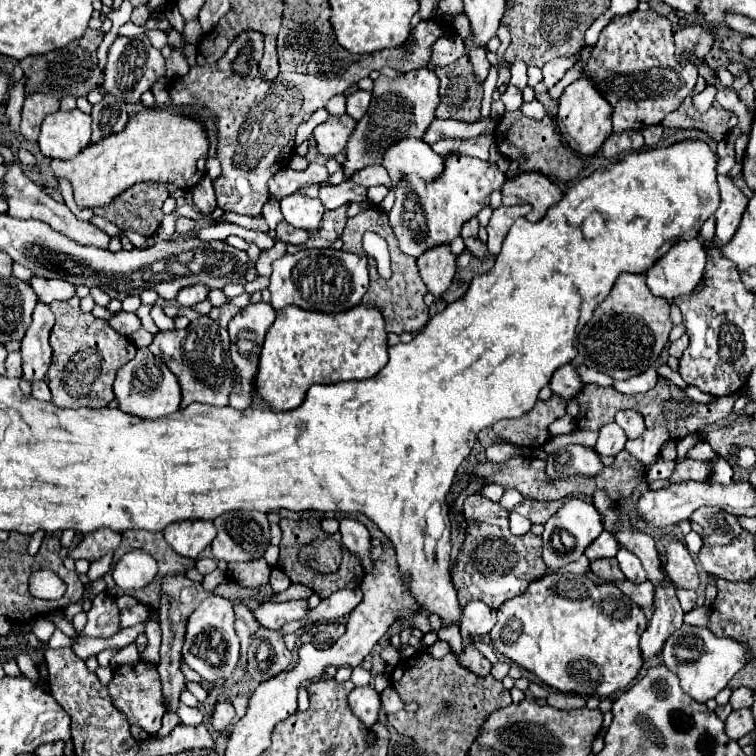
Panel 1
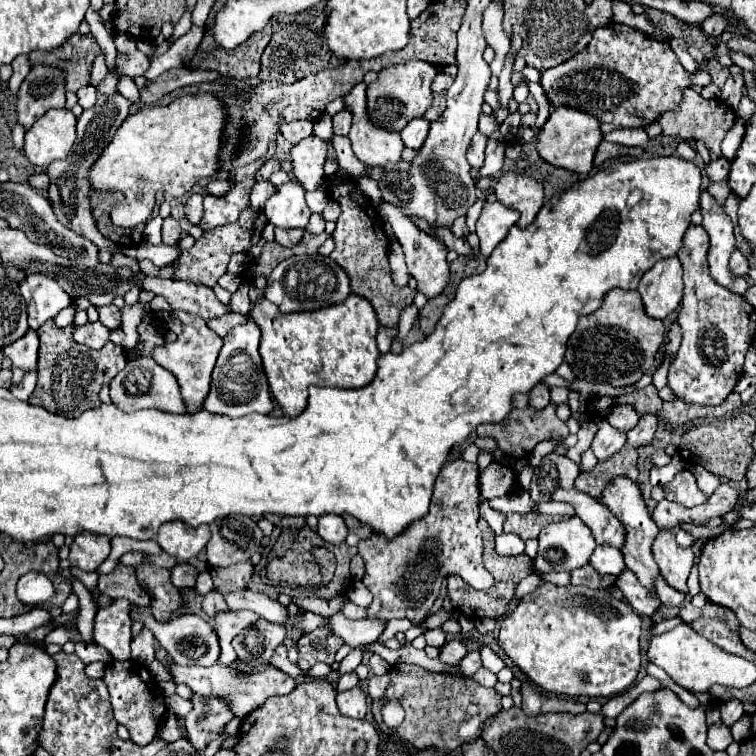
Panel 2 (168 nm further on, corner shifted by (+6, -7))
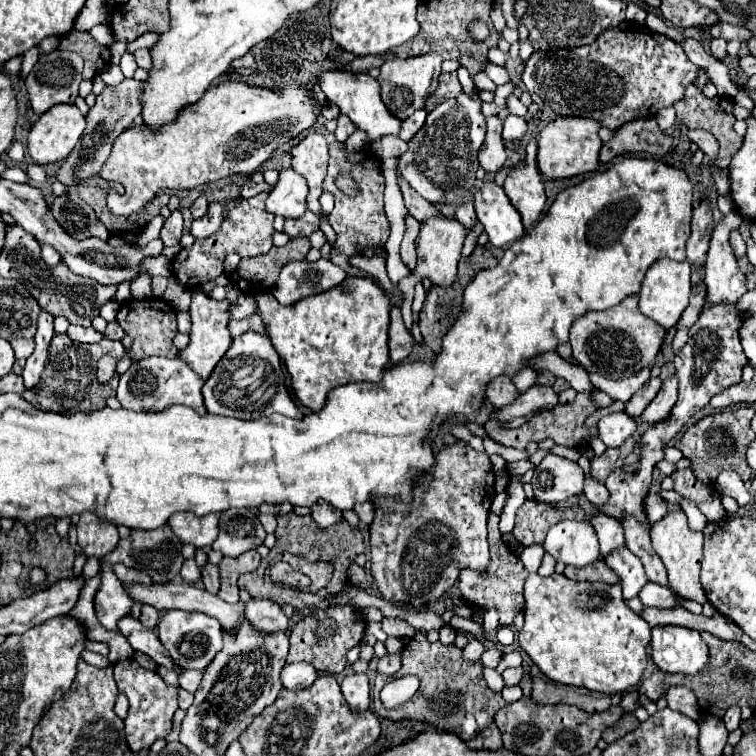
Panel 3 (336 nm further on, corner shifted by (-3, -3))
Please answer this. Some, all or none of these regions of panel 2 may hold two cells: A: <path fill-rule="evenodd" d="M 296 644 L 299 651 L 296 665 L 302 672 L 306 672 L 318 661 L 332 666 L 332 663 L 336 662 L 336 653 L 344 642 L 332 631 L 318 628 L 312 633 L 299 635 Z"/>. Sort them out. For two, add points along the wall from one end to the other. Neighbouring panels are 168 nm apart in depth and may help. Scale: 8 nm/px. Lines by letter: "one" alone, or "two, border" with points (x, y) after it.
A: one

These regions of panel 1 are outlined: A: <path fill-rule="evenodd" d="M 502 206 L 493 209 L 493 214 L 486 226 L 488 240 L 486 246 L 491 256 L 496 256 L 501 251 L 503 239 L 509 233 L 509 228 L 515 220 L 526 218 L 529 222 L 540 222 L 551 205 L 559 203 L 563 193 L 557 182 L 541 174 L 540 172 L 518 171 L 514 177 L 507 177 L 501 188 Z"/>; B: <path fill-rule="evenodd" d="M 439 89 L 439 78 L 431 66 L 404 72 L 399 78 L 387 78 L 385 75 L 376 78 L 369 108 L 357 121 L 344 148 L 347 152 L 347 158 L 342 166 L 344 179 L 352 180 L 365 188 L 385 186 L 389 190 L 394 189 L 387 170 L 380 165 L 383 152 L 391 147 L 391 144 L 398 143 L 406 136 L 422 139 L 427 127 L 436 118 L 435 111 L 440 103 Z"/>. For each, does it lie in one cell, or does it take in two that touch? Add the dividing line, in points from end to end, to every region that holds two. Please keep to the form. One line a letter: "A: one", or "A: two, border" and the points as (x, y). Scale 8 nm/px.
A: two, border (502, 205), (527, 203), (531, 208), (523, 216)
B: two, border (379, 165), (372, 164), (362, 167), (350, 179)

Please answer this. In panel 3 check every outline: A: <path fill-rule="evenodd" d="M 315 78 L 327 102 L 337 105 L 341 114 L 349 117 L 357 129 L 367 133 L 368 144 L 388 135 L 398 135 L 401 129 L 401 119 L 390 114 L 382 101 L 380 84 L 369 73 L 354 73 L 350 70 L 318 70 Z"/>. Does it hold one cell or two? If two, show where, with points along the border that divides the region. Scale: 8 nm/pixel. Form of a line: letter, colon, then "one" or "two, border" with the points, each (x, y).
A: one

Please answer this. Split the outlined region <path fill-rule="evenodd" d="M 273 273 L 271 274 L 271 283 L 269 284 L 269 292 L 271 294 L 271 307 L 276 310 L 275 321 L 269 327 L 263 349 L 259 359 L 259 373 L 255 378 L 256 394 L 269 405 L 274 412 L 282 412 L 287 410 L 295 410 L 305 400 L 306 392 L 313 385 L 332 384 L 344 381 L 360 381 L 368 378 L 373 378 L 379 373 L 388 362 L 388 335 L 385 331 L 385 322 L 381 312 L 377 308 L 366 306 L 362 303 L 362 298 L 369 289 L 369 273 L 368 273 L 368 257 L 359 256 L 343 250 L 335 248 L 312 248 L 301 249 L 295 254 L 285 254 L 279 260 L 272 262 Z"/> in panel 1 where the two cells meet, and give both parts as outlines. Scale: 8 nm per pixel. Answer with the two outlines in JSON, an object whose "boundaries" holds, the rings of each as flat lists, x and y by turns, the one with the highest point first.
{"boundaries":[[[333,247,301,249,295,254,285,254,272,264,273,273,268,288,271,307,276,311,295,305,310,311,346,312,358,307,369,289,368,257]],[[360,303,350,311,326,313,289,305,276,311,255,378,256,394,274,412,295,410,313,385,373,378,388,362,388,335,377,308]]]}

